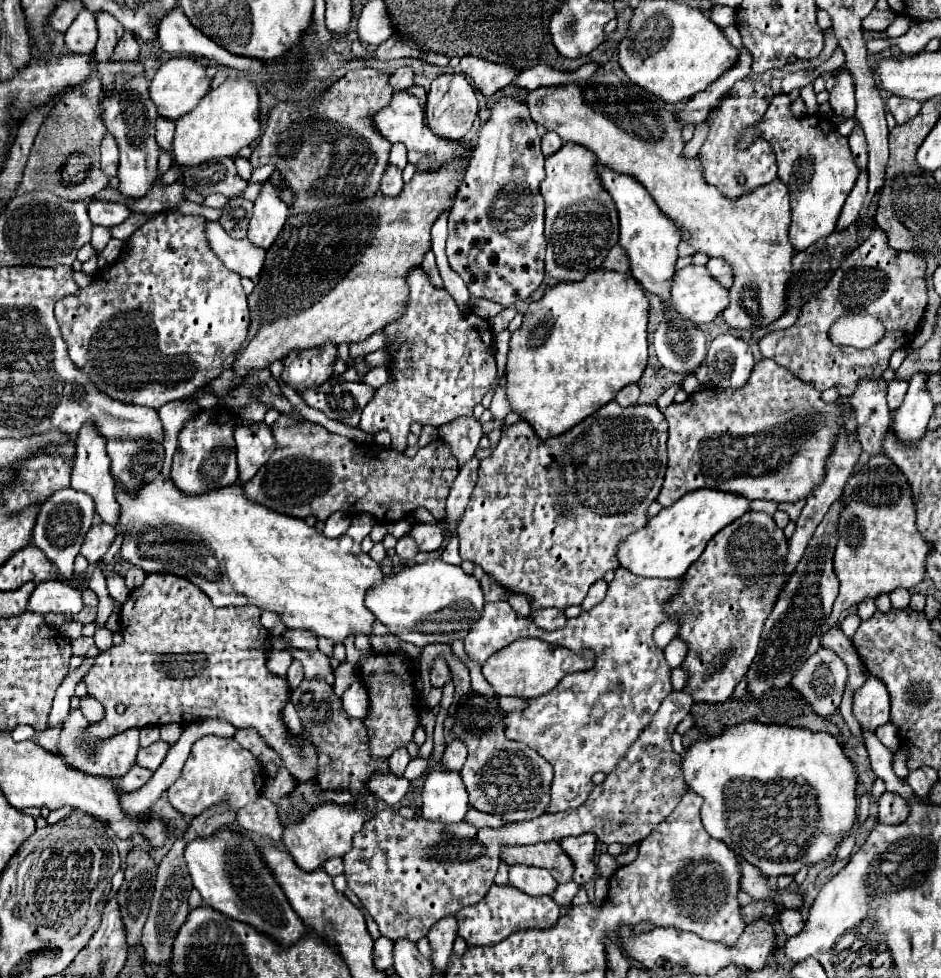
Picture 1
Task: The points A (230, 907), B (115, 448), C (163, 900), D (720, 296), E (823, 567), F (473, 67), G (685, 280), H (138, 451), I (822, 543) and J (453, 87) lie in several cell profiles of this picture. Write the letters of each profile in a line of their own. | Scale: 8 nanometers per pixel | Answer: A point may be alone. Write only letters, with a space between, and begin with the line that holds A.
A
B H
C
D G
E I
F
J

